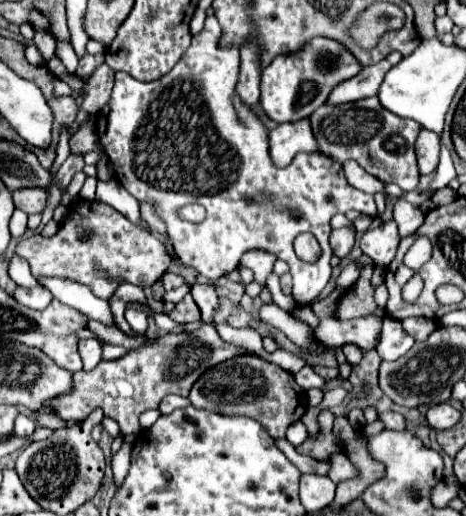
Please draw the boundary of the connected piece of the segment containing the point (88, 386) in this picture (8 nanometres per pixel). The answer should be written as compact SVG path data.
M194 283L190 293L202 311L204 319L202 327L194 331L168 333L164 337L158 337L150 345L128 351L124 357L116 361L100 361L88 373L86 371L74 373L74 391L70 395L60 395L48 401L46 407L54 407L56 413L66 421L68 419L84 421L96 407L102 407L104 415L116 419L122 433L128 435L140 431L138 425L140 413L144 413L146 409L158 409L162 397L170 393L188 397L190 387L206 369L242 353L238 347L224 343L212 325L212 319L220 309L216 287L212 283Z

